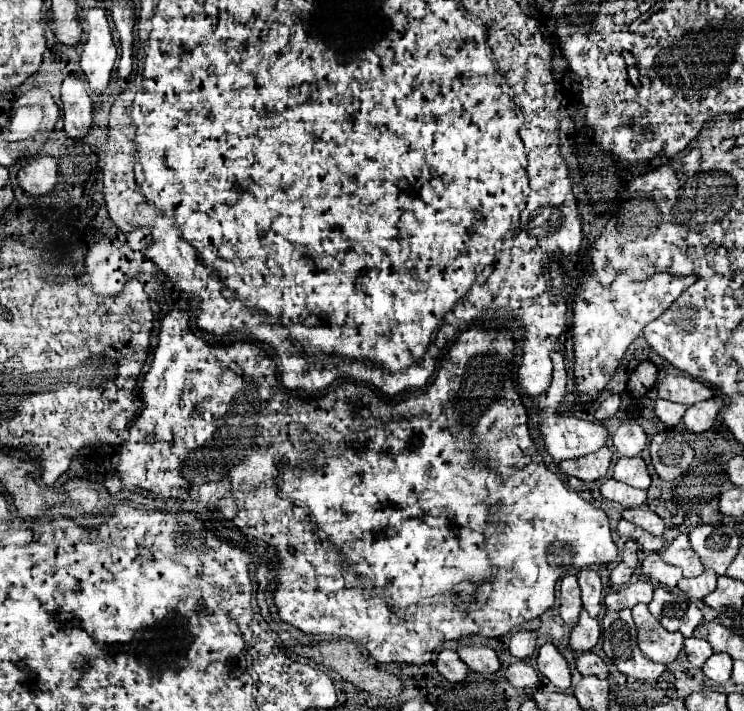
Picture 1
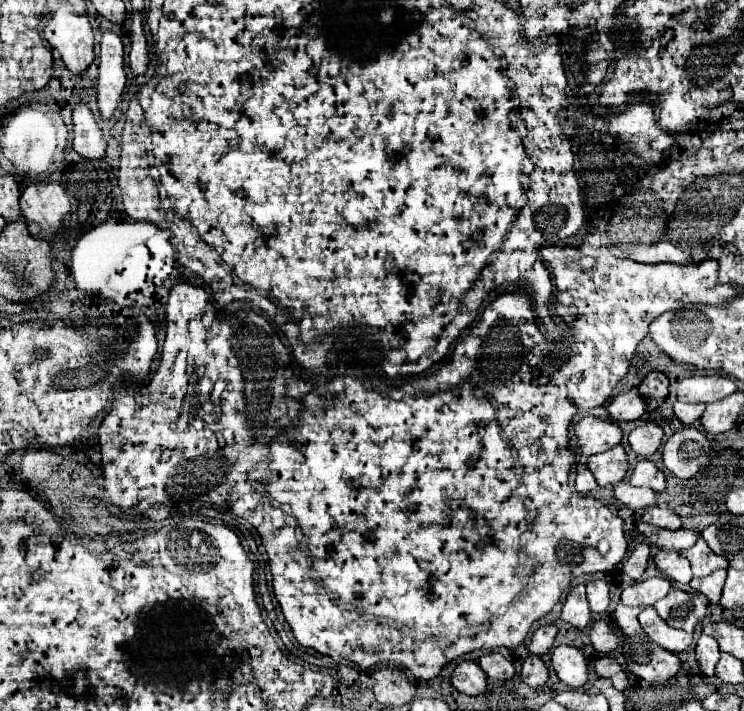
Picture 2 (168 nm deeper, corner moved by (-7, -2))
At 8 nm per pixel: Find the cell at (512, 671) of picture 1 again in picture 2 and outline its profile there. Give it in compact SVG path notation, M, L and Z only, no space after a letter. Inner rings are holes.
M529 656L523 662L523 670L521 670L521 680L529 686L543 686L549 678L547 666L543 664L543 660L539 656Z

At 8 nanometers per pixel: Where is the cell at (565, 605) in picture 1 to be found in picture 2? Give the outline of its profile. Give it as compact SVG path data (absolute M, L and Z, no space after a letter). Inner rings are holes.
M577 584L571 588L571 592L563 604L563 610L561 610L561 618L575 628L585 628L591 622L593 614L589 610L583 584Z

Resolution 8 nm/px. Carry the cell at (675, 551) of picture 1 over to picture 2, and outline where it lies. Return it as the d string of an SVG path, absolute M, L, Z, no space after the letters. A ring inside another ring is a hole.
M699 538L691 548L687 548L685 552L681 552L681 556L685 556L691 562L693 576L697 576L697 578L711 574L717 568L727 568L725 558L709 552L709 546L705 544L703 538Z

